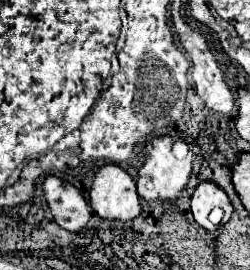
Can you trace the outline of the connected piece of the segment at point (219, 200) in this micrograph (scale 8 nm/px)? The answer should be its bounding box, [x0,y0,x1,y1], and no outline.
[190,181,234,231]

